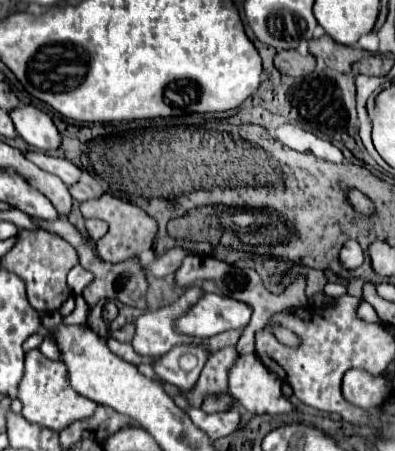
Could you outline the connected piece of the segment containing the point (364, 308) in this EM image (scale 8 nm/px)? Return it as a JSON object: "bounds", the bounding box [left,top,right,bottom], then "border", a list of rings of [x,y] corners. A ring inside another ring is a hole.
{"bounds":[356,302,378,322],"border":[[[360,302],[358,308],[356,308],[356,316],[364,322],[378,322],[378,316],[376,316],[376,310],[368,304],[368,302]]]}

